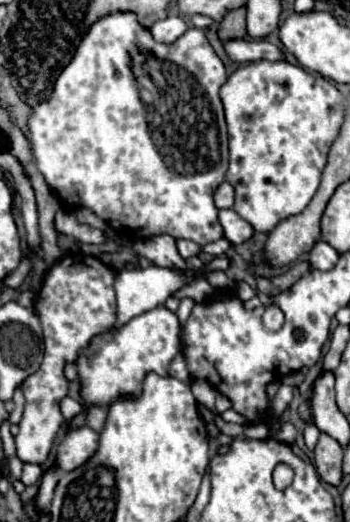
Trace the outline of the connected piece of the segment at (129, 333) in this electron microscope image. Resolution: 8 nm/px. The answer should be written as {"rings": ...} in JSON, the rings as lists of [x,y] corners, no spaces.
{"rings":[[[166,306],[136,316],[136,320],[130,320],[120,330],[96,336],[96,340],[80,352],[78,360],[78,374],[86,404],[112,404],[118,396],[138,396],[140,384],[148,372],[156,372],[160,376],[168,374],[168,364],[176,356],[178,348],[180,322],[178,316]]]}

